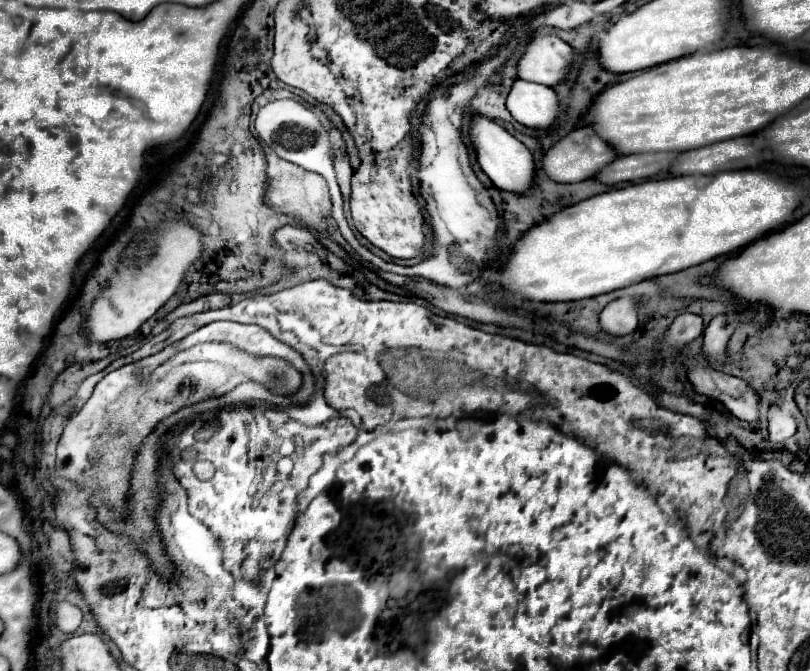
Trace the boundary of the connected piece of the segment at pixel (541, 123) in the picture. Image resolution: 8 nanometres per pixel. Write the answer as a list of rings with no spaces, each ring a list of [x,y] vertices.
[[[516,80],[508,94],[508,110],[516,122],[528,128],[548,130],[558,120],[560,102],[552,88]]]

